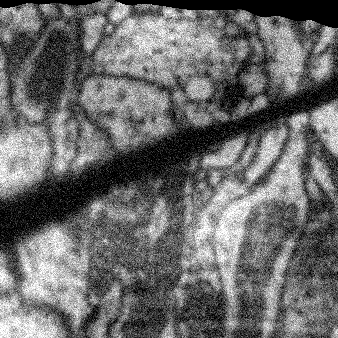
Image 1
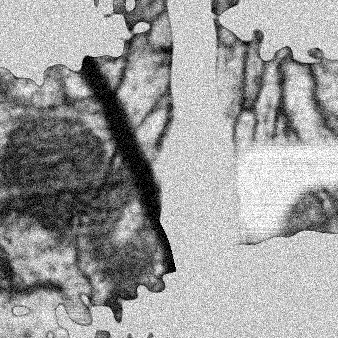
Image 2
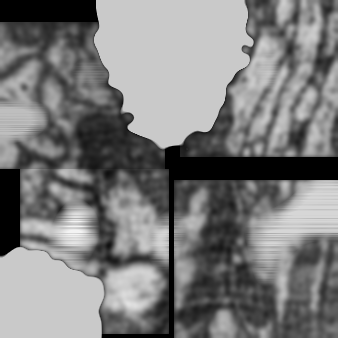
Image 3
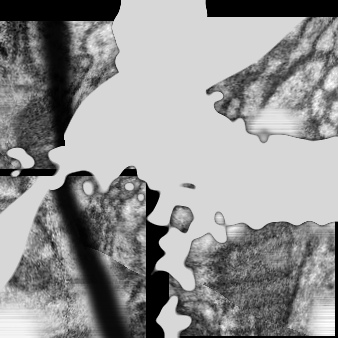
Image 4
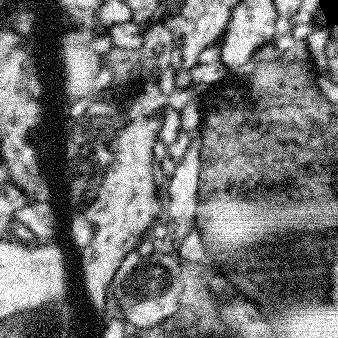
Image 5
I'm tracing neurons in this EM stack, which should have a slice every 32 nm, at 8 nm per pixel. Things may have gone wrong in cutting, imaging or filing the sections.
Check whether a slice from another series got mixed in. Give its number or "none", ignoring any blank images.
none

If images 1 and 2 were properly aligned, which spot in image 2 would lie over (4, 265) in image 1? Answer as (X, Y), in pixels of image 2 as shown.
(0, 275)

